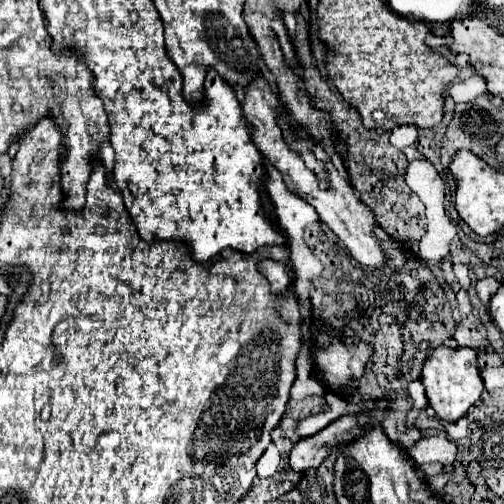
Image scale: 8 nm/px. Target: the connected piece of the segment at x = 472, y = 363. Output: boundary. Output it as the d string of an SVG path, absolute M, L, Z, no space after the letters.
M449 346L435 348L423 366L421 382L425 386L429 406L445 422L457 422L459 418L463 418L467 410L481 400L481 394L485 390L477 364L477 352L473 348L449 348Z

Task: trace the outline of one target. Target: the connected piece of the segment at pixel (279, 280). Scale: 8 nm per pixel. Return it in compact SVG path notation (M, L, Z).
M263 260L259 270L265 272L265 278L271 282L271 290L275 294L285 292L289 288L289 280L295 278L295 276L289 276L289 268L283 262L275 262L275 260Z

